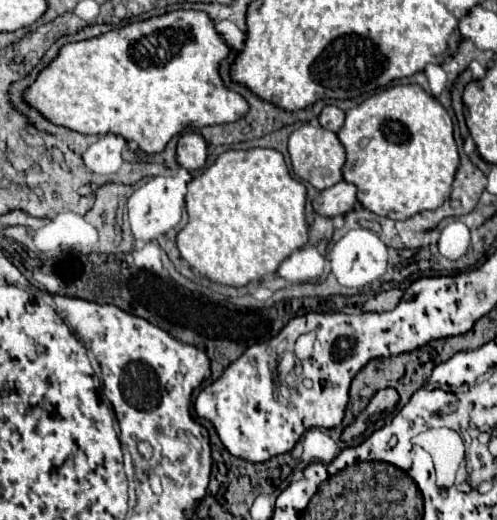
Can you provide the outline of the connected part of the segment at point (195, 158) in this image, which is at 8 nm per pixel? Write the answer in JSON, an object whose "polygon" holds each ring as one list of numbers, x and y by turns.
{"polygon":[[186,133,176,147,176,161,186,171,196,171,206,163,206,141,198,133]]}

